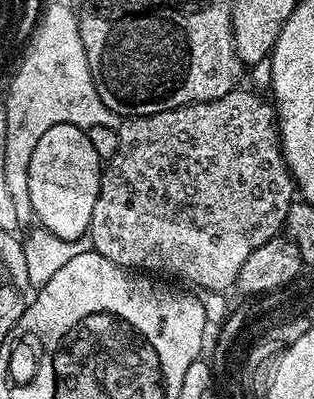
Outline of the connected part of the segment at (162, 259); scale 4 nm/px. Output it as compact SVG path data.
M239 87L220 99L176 107L172 111L160 111L156 115L147 117L131 117L123 120L122 126L117 131L116 155L112 155L112 159L105 162L100 195L96 199L96 208L92 210L92 223L88 234L88 241L94 244L91 245L93 252L104 255L104 259L116 263L121 269L141 271L146 275L161 275L175 282L187 281L188 284L195 285L195 287L190 286L195 290L226 289L237 282L240 267L244 267L248 255L252 255L252 251L256 251L260 243L268 243L268 239L283 232L290 206L296 200L296 186L280 148L278 115L267 98L265 101L260 94L249 93L245 87Z

